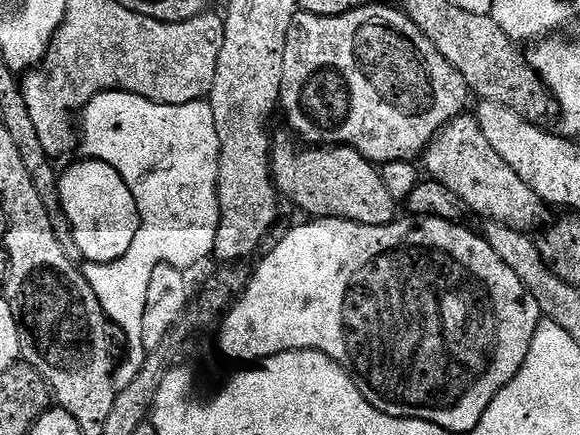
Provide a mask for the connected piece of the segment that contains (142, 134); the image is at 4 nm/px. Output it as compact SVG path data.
M106 91L89 101L81 112L81 147L83 155L108 163L129 185L139 210L139 228L129 253L112 263L86 262L83 272L86 280L97 293L108 320L125 333L129 339L129 361L114 368L116 392L124 390L141 373L147 360L142 322L148 304L150 278L158 265L171 264L186 271L214 254L219 229L219 138L213 121L210 102L200 101L189 105L161 105L145 97L124 91Z

